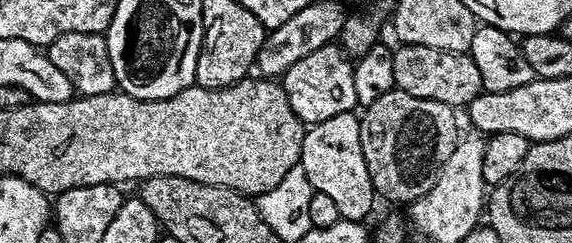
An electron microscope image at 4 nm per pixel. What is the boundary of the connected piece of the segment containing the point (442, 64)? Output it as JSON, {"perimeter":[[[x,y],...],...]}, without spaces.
{"perimeter":[[[399,44],[394,49],[392,75],[395,86],[408,94],[453,107],[470,106],[472,99],[476,99],[484,91],[480,71],[469,53],[436,51],[436,47]]]}

